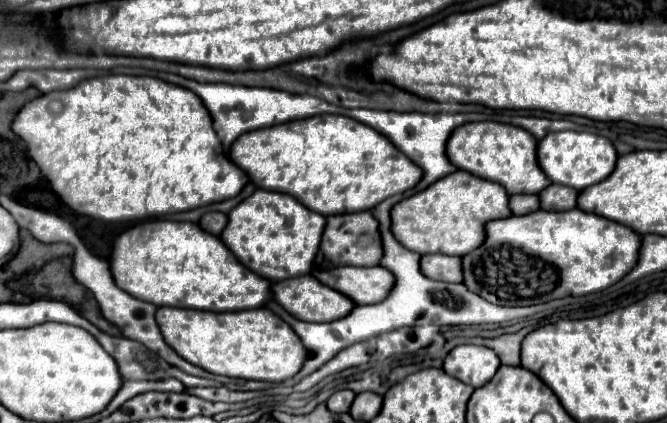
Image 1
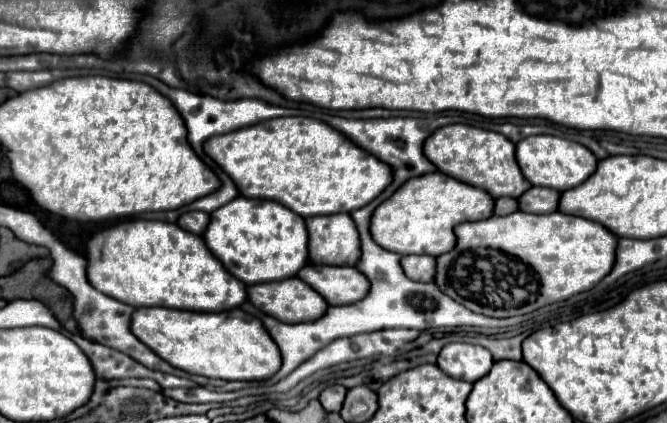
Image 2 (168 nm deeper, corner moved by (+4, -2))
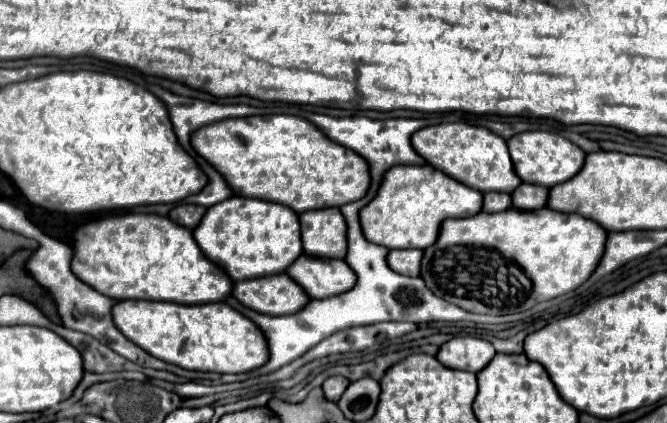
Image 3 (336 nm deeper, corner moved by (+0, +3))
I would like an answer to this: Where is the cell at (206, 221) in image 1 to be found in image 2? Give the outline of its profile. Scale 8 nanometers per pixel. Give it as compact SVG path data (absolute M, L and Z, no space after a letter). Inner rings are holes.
M184 212L180 218L178 218L178 226L192 232L192 234L204 234L206 226L210 222L210 216L206 212Z

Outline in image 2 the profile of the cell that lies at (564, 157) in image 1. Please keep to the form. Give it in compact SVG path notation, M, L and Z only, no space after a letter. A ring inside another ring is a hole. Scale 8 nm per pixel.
M528 136L522 138L516 144L516 162L524 174L524 178L532 184L532 186L548 186L554 190L570 190L574 186L578 186L580 182L584 182L586 178L592 176L592 172L596 170L596 156L584 148L578 142L570 142L558 136Z

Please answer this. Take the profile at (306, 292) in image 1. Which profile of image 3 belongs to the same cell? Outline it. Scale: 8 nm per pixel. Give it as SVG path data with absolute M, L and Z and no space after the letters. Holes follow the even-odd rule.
M286 273L238 281L232 295L242 305L268 315L292 315L310 303L308 293Z

